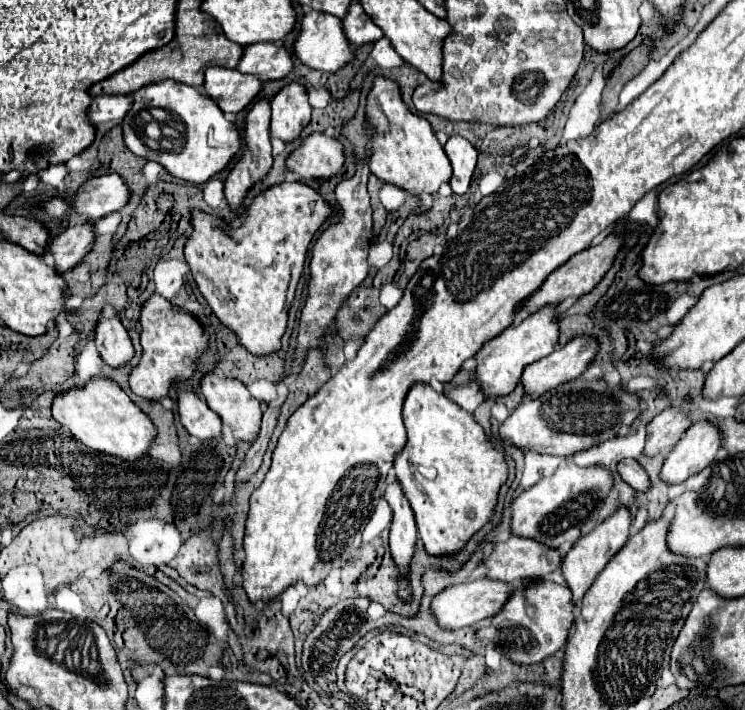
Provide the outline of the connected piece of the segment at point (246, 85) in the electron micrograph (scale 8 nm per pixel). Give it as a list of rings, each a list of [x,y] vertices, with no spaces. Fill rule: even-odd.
[[[209,67],[205,71],[203,91],[221,107],[221,111],[237,113],[261,91],[261,81],[257,75],[243,75],[237,69]]]

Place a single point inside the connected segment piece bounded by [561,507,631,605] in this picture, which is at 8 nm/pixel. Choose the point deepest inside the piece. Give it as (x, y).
(588, 557)

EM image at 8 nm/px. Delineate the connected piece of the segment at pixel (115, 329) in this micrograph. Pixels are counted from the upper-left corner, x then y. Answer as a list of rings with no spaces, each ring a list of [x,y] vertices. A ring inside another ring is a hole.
[[[101,313],[95,327],[95,343],[103,361],[111,367],[125,365],[133,357],[131,339],[117,313],[113,313],[111,317]]]

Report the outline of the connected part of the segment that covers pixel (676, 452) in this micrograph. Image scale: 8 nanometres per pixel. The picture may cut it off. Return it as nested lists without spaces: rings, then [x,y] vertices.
[[[707,421],[693,423],[665,457],[661,467],[661,481],[679,485],[691,475],[697,475],[715,459],[719,447],[721,437],[717,427]]]

